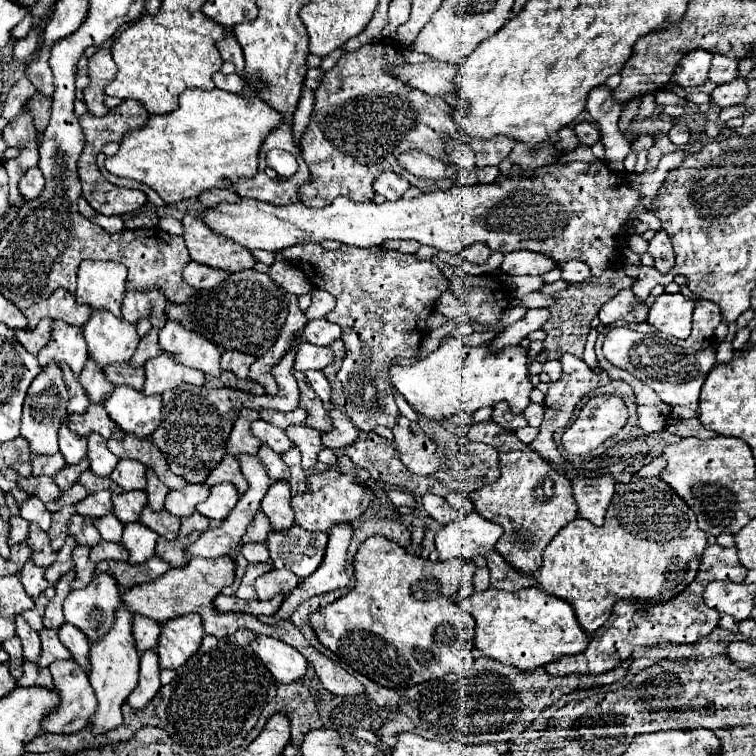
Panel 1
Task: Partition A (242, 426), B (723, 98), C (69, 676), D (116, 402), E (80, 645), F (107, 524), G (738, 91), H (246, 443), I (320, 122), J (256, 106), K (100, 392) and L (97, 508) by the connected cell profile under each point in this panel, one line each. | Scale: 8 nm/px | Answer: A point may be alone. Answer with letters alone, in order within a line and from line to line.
A H
B G
C
D
E
F
I
J
K
L

